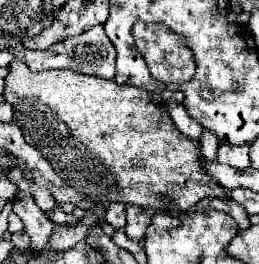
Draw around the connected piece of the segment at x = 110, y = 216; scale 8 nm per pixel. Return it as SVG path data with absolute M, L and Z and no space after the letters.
M110 204L108 212L106 212L106 222L114 228L114 230L122 230L126 224L126 210L122 204Z

